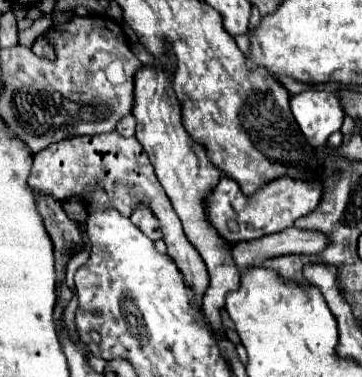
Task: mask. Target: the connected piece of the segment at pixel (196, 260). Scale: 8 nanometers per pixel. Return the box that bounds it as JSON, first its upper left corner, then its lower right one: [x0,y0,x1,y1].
[28,132,208,306]

